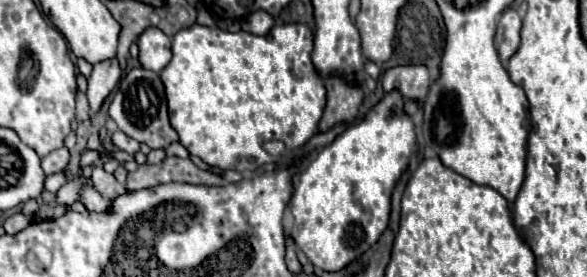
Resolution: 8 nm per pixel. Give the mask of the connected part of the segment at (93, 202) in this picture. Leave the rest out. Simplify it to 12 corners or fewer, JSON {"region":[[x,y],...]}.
{"region":[[93,187],[83,191],[81,203],[87,211],[107,213],[111,201],[103,199]]}

